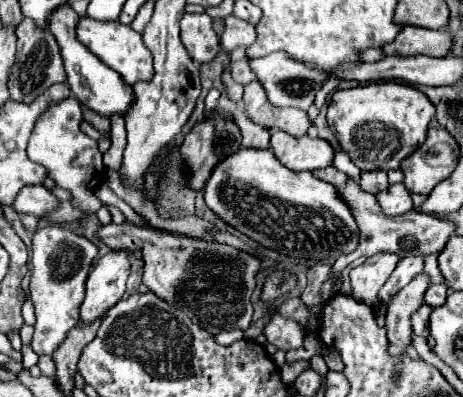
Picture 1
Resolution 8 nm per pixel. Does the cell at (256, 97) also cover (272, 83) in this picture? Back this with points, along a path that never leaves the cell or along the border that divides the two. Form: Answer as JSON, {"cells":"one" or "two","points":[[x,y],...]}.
{"cells":"two","points":[[256,79],[260,81],[262,88],[266,91],[268,100],[274,106],[280,108],[294,107],[307,111]]}

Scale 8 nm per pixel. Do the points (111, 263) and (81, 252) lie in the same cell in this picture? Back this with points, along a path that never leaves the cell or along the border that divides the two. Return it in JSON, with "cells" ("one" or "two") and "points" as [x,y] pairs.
{"cells":"two","points":[[80,322],[80,308],[85,298],[86,280],[88,279],[88,274],[91,272],[91,269],[93,268],[93,263],[95,263],[95,260]]}

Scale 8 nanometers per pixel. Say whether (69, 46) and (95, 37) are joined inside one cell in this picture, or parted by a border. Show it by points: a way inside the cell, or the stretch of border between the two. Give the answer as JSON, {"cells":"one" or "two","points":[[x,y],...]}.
{"cells":"two","points":[[79,16],[78,23],[76,24],[76,40],[79,40],[88,50],[91,50],[108,68],[113,68],[127,85],[131,85]]}

